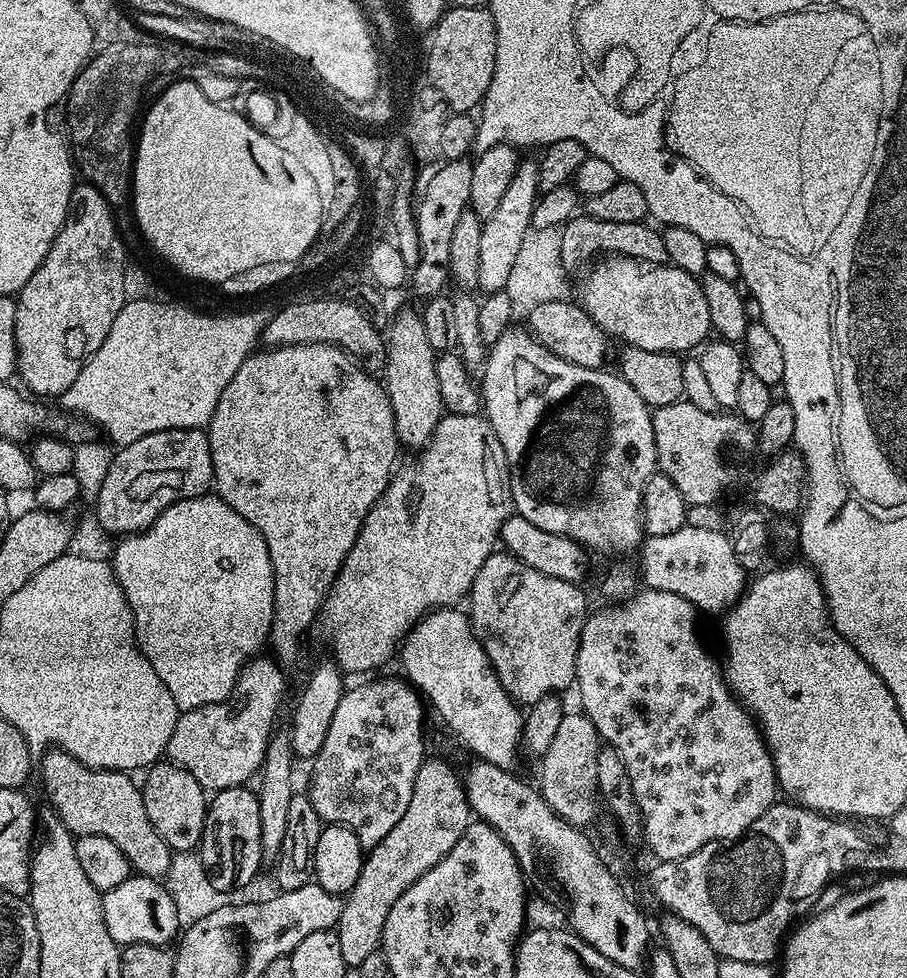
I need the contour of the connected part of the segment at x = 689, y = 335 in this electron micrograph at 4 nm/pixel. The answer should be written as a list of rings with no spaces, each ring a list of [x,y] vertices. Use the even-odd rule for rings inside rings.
[[[615,254],[597,259],[587,272],[588,277],[580,284],[578,303],[609,337],[617,336],[618,339],[625,340],[625,345],[647,352],[673,354],[688,354],[684,352],[691,348],[699,349],[709,339],[712,332],[710,310],[706,307],[706,294],[702,294],[702,286],[695,275],[683,272],[671,263],[651,264],[645,260],[635,260],[632,256]]]

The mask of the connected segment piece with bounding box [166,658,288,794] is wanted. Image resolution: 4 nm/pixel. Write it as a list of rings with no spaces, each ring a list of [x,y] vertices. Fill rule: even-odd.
[[[253,658],[244,665],[232,695],[223,704],[181,711],[174,734],[170,734],[167,759],[194,774],[209,793],[247,785],[248,779],[263,769],[264,755],[277,731],[276,719],[288,684],[284,681],[285,669],[275,659],[260,659]]]

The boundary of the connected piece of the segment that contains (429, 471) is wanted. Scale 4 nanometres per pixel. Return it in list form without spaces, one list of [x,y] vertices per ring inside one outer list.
[[[445,414],[440,417],[438,426],[434,430],[432,440],[419,453],[420,456],[413,464],[408,464],[404,469],[393,475],[388,484],[388,488],[378,498],[378,502],[366,514],[366,518],[360,527],[358,538],[350,550],[350,554],[344,559],[344,564],[340,568],[340,573],[336,575],[336,581],[332,583],[332,589],[328,591],[328,597],[324,599],[324,605],[320,608],[318,617],[318,628],[324,631],[324,636],[328,639],[328,644],[332,647],[331,655],[334,657],[339,669],[345,674],[351,672],[368,672],[371,668],[376,668],[379,664],[384,664],[388,659],[397,655],[398,649],[403,645],[405,636],[411,632],[414,625],[422,617],[430,612],[435,612],[438,608],[451,608],[459,605],[460,599],[467,597],[472,591],[474,578],[478,578],[478,570],[482,570],[482,562],[490,558],[498,544],[500,527],[508,519],[513,511],[512,484],[508,480],[508,459],[502,450],[502,442],[494,434],[494,430],[489,426],[487,419],[483,415],[479,416],[454,416]]]

